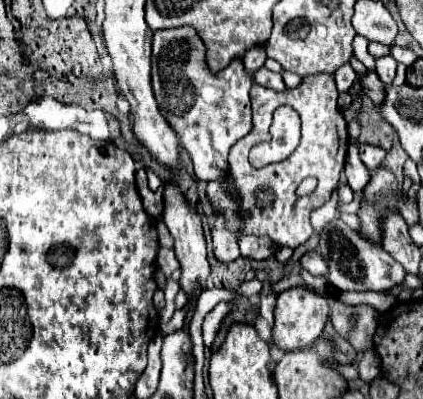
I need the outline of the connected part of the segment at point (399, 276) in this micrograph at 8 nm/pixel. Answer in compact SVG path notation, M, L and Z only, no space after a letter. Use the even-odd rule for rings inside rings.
M334 218L330 224L326 224L318 232L318 254L328 262L328 280L338 290L378 290L386 292L398 284L402 284L406 272L402 264L398 264L380 244L374 244L372 240L366 240L358 230L350 228L342 218Z

